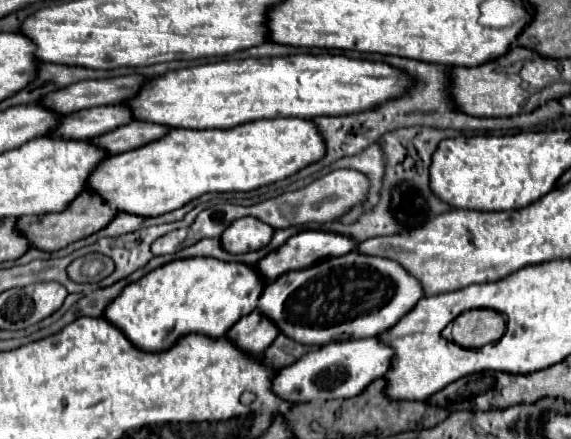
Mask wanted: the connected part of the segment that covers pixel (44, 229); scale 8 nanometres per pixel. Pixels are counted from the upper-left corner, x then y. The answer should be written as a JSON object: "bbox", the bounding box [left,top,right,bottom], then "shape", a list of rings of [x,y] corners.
{"bbox":[17,190,117,252],"shape":[[[87,190],[87,192],[79,194],[79,198],[75,198],[75,202],[71,202],[71,206],[67,210],[63,210],[59,214],[23,216],[23,218],[19,218],[17,224],[19,224],[21,232],[27,232],[27,238],[33,238],[33,248],[53,252],[53,250],[61,250],[67,244],[81,240],[81,238],[87,238],[93,232],[105,228],[115,218],[115,214],[117,214],[117,210],[111,204],[101,200],[95,192]]]}

